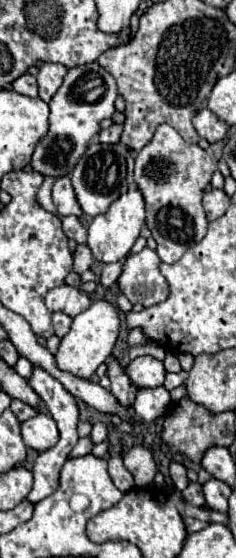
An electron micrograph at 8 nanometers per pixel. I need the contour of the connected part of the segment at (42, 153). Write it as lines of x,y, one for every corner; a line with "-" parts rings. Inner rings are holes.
97,62
71,68
57,90
57,96
49,102
51,114
49,114
49,132
39,140
35,146
35,152
31,156
31,168
43,176
67,176
77,166
77,160
85,154
85,148
89,146
91,138
99,134
101,122
105,118
111,118
115,112
115,100
117,100
117,84
113,76
103,70
-
95,90
95,100
89,98
89,94

